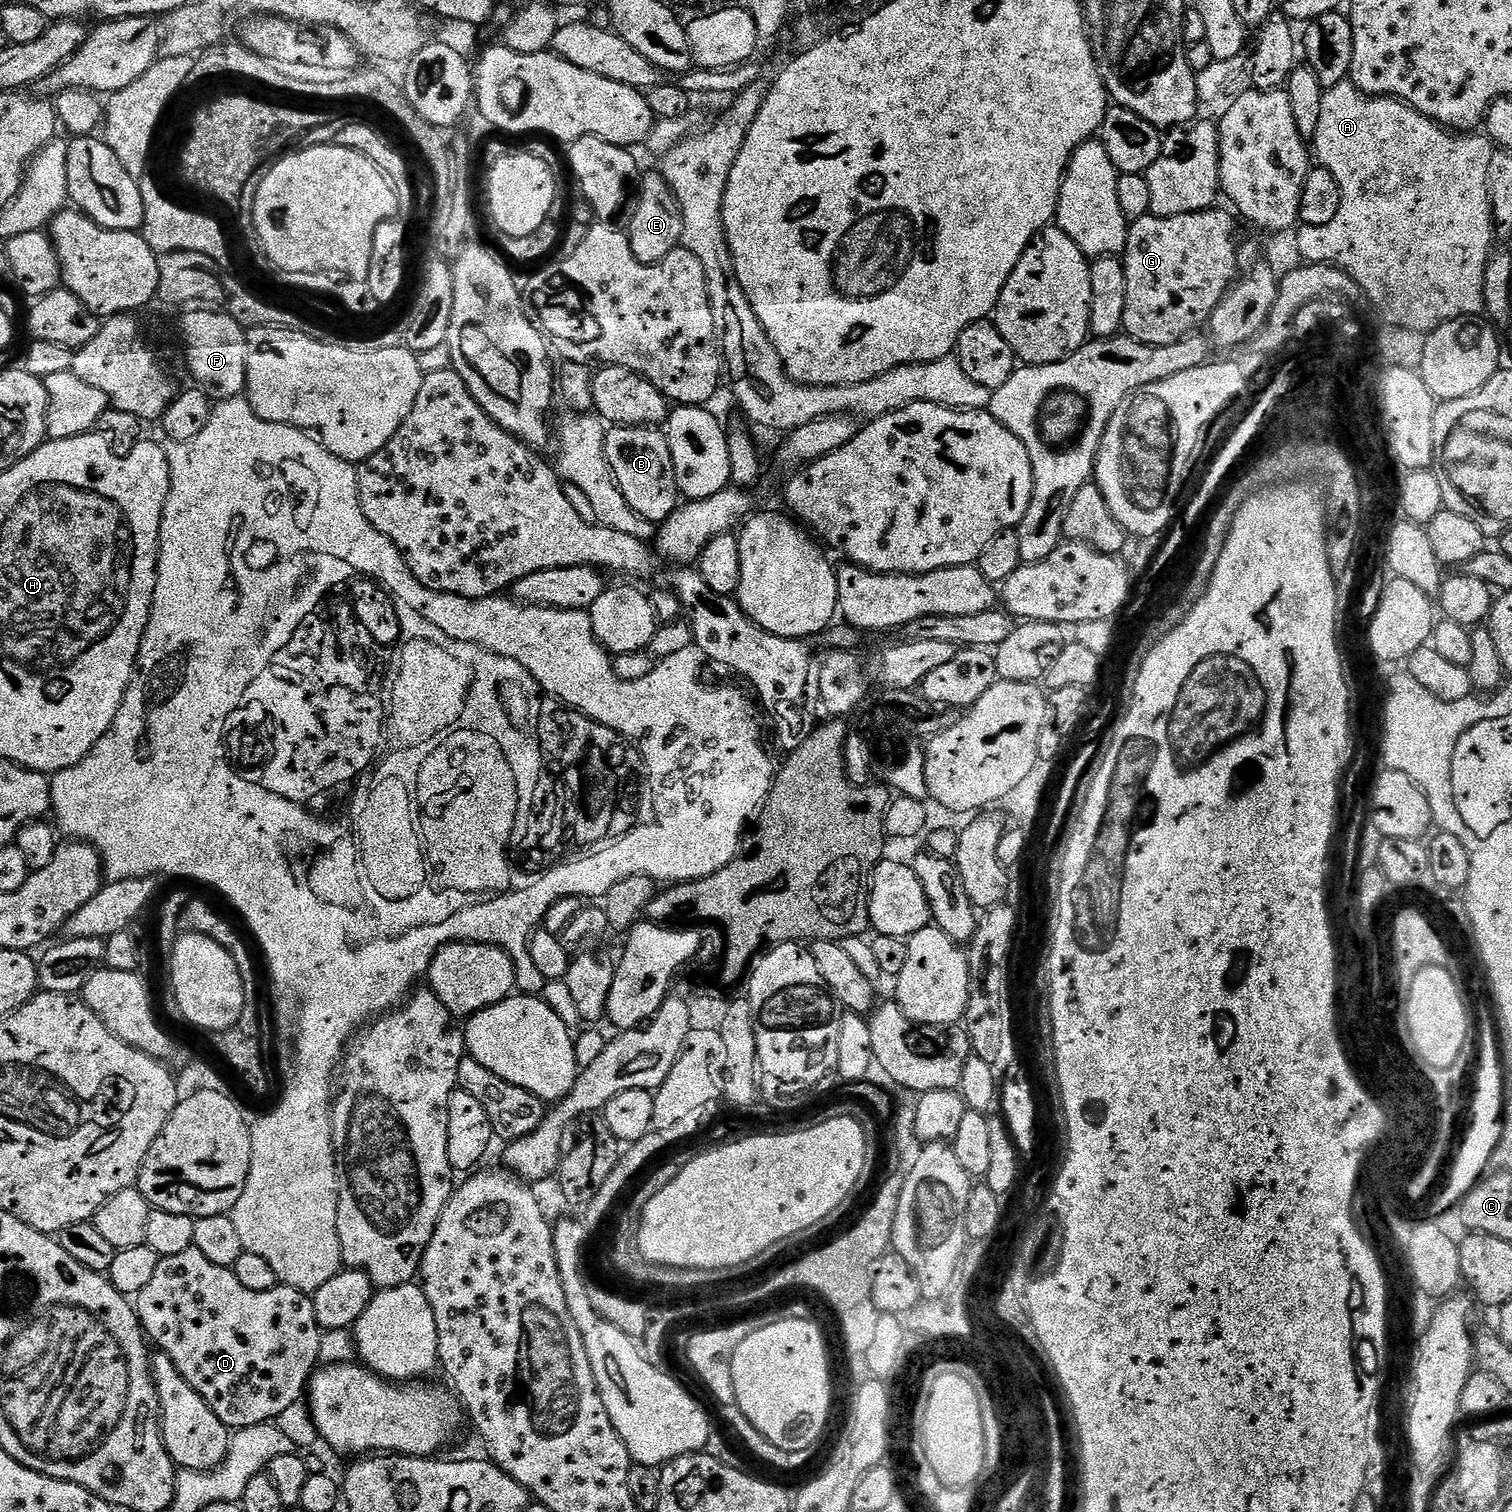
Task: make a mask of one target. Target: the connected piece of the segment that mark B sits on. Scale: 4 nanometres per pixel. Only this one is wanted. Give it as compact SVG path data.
M612 426L607 429L607 434L606 458L626 502L641 521L649 520L653 526L663 524L682 500L667 435L656 426Z

